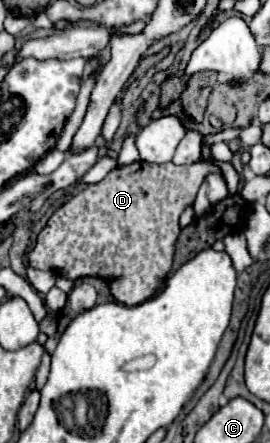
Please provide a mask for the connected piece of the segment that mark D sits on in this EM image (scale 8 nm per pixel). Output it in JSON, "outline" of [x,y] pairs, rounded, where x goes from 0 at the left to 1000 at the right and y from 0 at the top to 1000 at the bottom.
{"outline":[[[733,361],[696,375],[652,375],[637,366],[496,366],[437,375],[385,406],[356,415],[319,415],[304,433],[274,438],[252,456],[200,474],[178,506],[148,519],[126,560],[96,573],[104,596],[141,609],[207,614],[215,623],[237,623],[252,632],[296,632],[311,623],[378,628],[400,641],[407,664],[437,682],[474,691],[526,686],[533,677],[570,668],[607,623],[630,614],[644,546],[667,528],[659,492],[681,479],[681,470],[719,460],[726,433],[770,393],[822,393],[822,384],[815,375],[770,361]]]}

